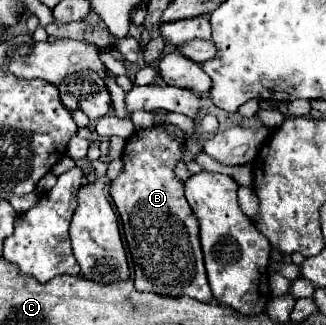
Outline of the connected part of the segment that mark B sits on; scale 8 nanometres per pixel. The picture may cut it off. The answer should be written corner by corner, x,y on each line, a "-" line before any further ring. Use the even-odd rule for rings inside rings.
154,126
150,130
136,132
124,148
122,162
124,162
124,172
110,182
110,196
120,212
122,226
124,226
124,236
134,260
134,286
140,292
154,292
160,296
190,296
200,302
210,302
212,300
212,290
206,280
206,270
202,262
202,250
200,250
200,240
198,240
198,220
192,214
186,196
184,196
184,186
180,180
174,176
174,166
180,162
184,152
184,146
180,140
174,140
164,126

